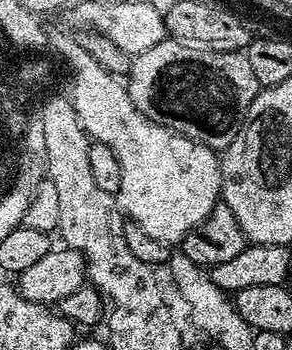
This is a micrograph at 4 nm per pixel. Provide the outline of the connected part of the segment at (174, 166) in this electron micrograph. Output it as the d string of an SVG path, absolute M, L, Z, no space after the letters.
M67 34L50 35L50 45L67 61L75 79L69 97L88 138L109 148L121 164L121 188L117 200L123 212L141 225L158 242L173 246L182 243L193 228L212 211L221 198L221 158L205 144L197 144L153 120L149 120L131 99L127 83L107 78L109 72L83 47L82 41Z

